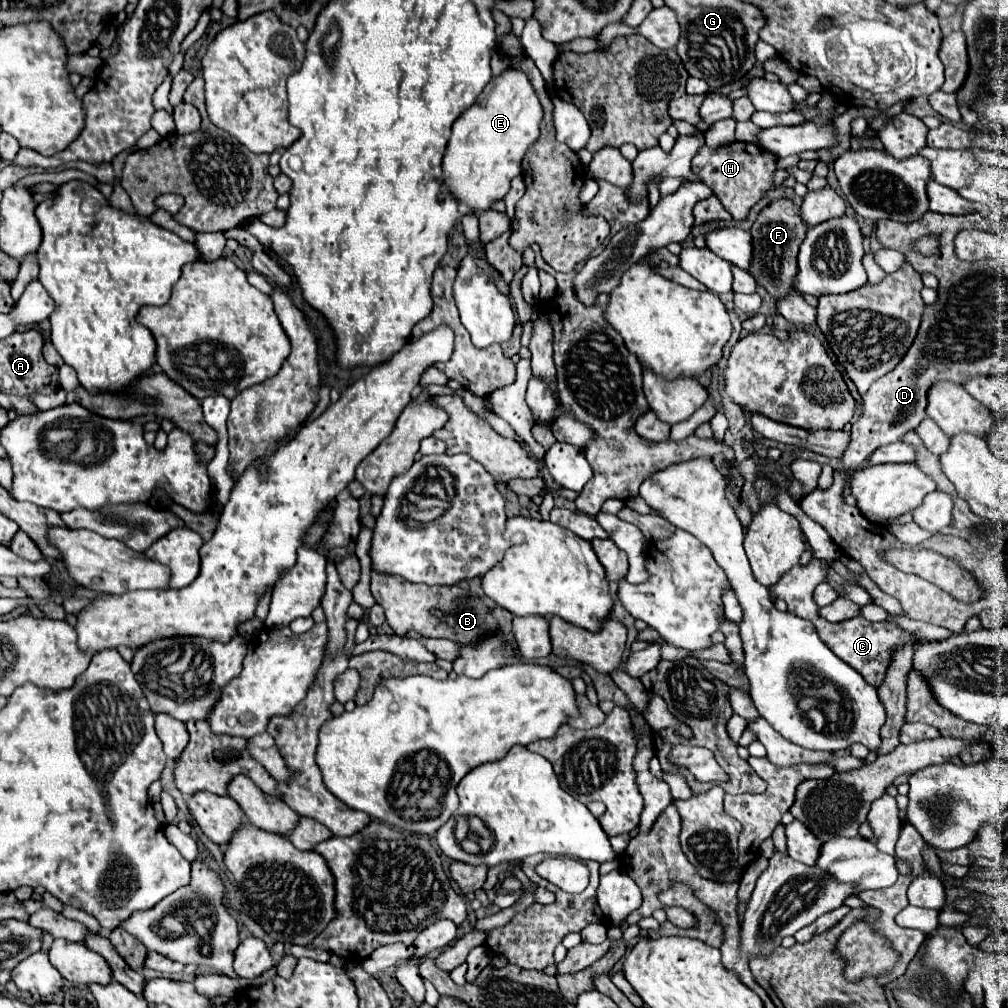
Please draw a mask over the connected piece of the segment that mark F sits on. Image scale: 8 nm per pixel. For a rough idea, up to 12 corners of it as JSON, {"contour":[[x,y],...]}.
{"contour":[[787,198],[751,228],[749,274],[775,298],[793,290],[809,226]]}

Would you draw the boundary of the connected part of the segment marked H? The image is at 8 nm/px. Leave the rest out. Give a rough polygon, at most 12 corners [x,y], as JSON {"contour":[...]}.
{"contour":[[701,146],[691,168],[733,220],[773,190],[777,156]]}

